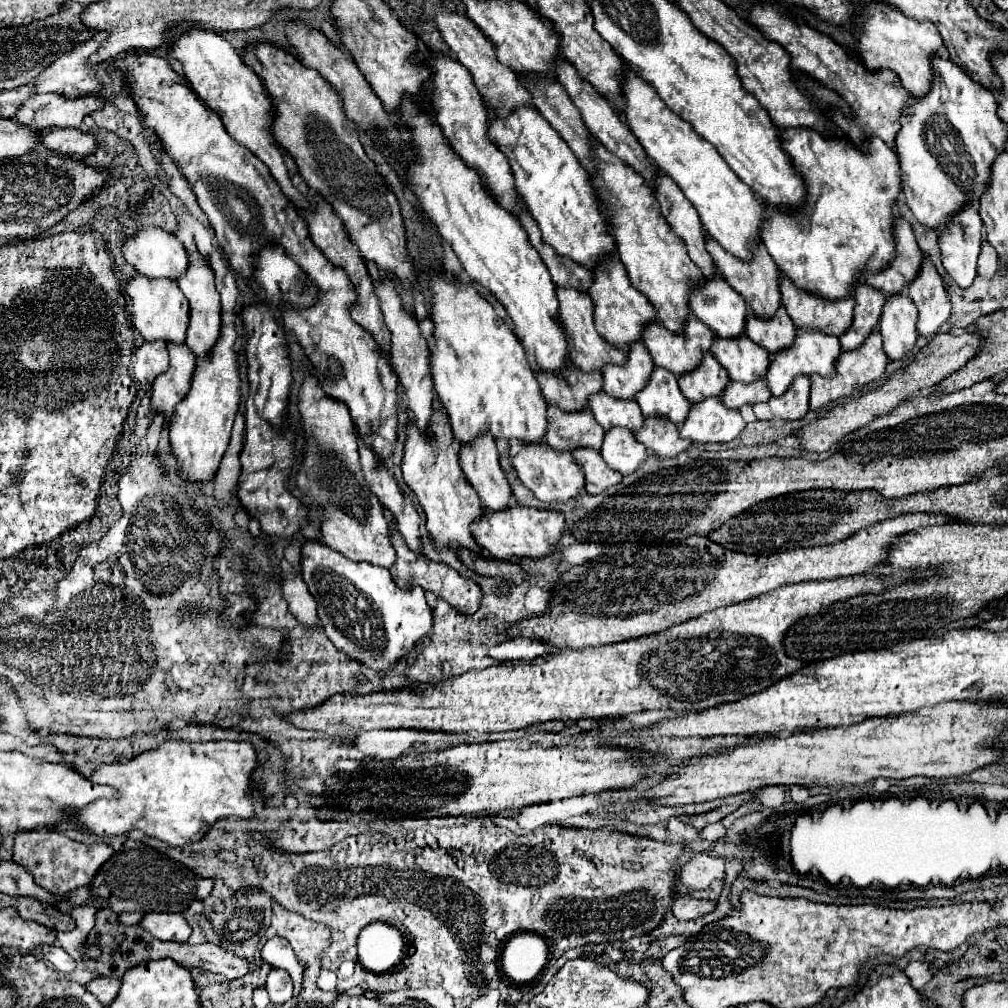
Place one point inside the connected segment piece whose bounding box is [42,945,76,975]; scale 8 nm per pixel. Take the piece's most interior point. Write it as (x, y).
(56, 955)

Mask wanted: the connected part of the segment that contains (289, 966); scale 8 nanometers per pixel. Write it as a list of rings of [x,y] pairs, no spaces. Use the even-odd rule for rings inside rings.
[[[282,937],[268,939],[268,943],[262,947],[262,959],[266,963],[270,963],[272,967],[280,967],[280,969],[288,971],[288,975],[292,977],[292,983],[294,983],[294,995],[298,995],[302,991],[304,967],[298,963],[298,959],[286,939],[282,939]]]

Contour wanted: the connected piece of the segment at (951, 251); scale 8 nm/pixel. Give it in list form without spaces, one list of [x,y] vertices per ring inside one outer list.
[[[964,205],[940,229],[938,247],[942,265],[960,287],[970,287],[976,277],[976,261],[982,243],[982,219],[974,205]]]

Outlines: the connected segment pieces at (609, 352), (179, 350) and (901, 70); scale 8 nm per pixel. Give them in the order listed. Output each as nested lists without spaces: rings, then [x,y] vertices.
[[[556,287],[556,297],[558,297],[558,323],[566,331],[568,353],[574,365],[578,365],[582,371],[594,371],[606,365],[606,361],[614,363],[626,361],[626,353],[622,353],[622,349],[612,347],[608,341],[602,341],[602,337],[598,337],[598,331],[594,329],[594,303],[588,293],[582,293],[572,287]]]
[[[168,343],[168,355],[170,355],[170,367],[166,373],[160,373],[154,383],[152,383],[152,407],[158,409],[168,421],[172,419],[174,407],[178,405],[178,401],[182,401],[182,397],[186,397],[188,389],[190,389],[190,381],[192,381],[192,373],[194,373],[194,353],[184,345],[184,343]]]
[[[870,1],[866,5],[866,11],[870,11],[870,17],[864,21],[864,25],[854,29],[854,45],[860,53],[862,63],[872,69],[890,69],[898,75],[902,87],[910,91],[912,95],[928,93],[930,81],[932,81],[932,65],[930,55],[936,51],[942,51],[944,43],[942,37],[932,21],[918,21],[914,17],[906,17],[900,9],[884,3],[884,1]]]

